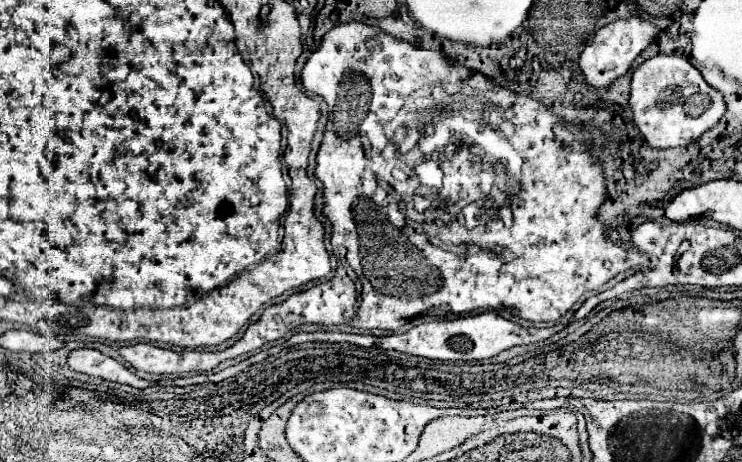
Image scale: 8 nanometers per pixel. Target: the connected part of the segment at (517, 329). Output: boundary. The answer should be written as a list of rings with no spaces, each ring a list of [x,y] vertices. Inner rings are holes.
[[[482,312],[470,318],[456,318],[446,322],[424,322],[424,358],[430,360],[450,360],[450,362],[478,362],[482,358],[492,358],[513,346],[542,342],[560,332],[563,327],[524,328],[510,322],[496,312]]]

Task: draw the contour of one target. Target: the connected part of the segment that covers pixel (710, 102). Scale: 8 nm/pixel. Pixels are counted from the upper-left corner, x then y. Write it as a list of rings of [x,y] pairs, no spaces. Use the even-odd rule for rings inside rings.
[[[666,58],[648,60],[648,66],[634,70],[630,108],[636,126],[650,146],[672,148],[688,146],[712,130],[726,114],[726,100],[720,90],[706,84],[702,74],[686,58]]]

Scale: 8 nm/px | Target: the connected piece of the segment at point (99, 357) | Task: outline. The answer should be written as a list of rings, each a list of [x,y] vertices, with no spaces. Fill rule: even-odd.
[[[74,350],[68,356],[68,366],[76,372],[88,374],[88,376],[96,376],[102,380],[110,380],[110,382],[126,382],[130,386],[138,386],[139,389],[144,389],[146,386],[152,386],[154,382],[142,380],[136,374],[132,374],[130,370],[126,370],[120,362],[112,360],[110,356],[98,352],[98,350]]]

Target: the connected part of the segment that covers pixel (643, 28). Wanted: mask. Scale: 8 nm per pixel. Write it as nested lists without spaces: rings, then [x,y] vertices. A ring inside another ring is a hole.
[[[632,16],[628,20],[616,20],[614,24],[600,28],[592,44],[586,46],[584,52],[580,54],[580,68],[588,84],[596,88],[606,88],[608,82],[614,82],[618,76],[624,74],[624,70],[630,70],[634,58],[638,58],[648,46],[652,46],[656,42],[656,36],[658,36],[656,26],[640,16]]]

